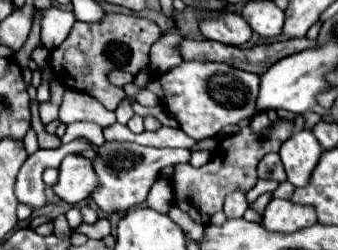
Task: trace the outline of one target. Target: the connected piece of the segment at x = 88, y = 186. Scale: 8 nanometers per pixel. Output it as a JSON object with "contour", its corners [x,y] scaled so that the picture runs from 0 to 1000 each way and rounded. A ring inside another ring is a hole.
{"contour":[[[201,616],[178,656],[178,712],[154,760],[178,800],[201,816],[231,816],[254,800],[284,744],[290,704],[278,696],[266,640],[225,616]]]}

